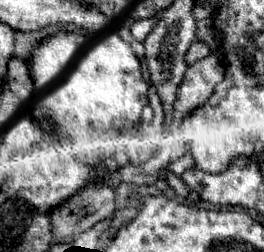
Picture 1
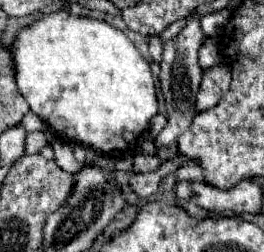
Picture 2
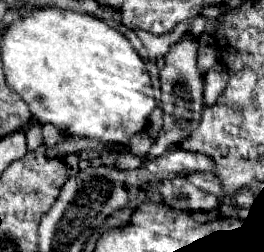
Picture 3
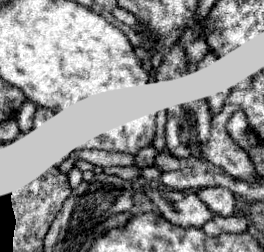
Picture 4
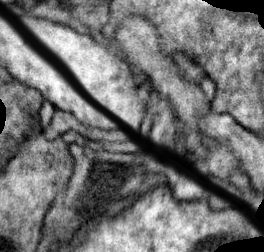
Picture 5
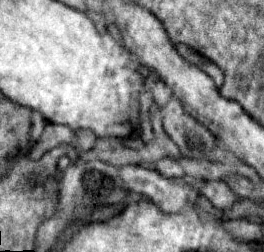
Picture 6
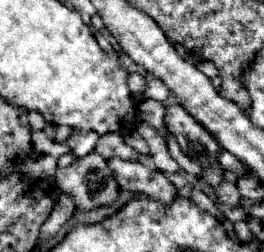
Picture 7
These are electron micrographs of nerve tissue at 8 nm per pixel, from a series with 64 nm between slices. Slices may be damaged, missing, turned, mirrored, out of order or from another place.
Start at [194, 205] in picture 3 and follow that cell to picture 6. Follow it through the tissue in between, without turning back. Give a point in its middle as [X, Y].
[167, 195]

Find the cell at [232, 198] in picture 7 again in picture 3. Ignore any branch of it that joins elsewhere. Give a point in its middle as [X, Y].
[208, 182]

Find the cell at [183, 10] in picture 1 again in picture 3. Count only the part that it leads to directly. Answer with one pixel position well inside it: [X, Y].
[182, 86]

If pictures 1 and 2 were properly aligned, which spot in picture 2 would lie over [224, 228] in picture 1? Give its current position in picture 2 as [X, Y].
[223, 235]

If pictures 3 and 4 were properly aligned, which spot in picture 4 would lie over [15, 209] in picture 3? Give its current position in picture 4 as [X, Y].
[24, 229]

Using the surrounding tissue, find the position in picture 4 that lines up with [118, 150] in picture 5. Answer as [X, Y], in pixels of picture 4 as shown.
[113, 172]

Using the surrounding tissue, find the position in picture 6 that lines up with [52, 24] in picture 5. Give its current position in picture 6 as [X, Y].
[65, 7]

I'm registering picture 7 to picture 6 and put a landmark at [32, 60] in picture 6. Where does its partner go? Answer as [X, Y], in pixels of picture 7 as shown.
[30, 58]

